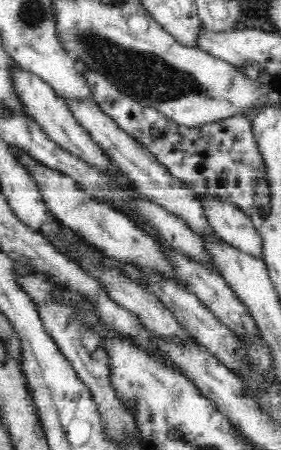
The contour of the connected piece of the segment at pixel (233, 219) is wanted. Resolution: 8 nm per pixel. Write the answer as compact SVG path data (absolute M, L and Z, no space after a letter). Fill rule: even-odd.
M200 195L198 200L219 238L250 256L261 258L262 235L258 233L258 225L253 218L214 196Z

